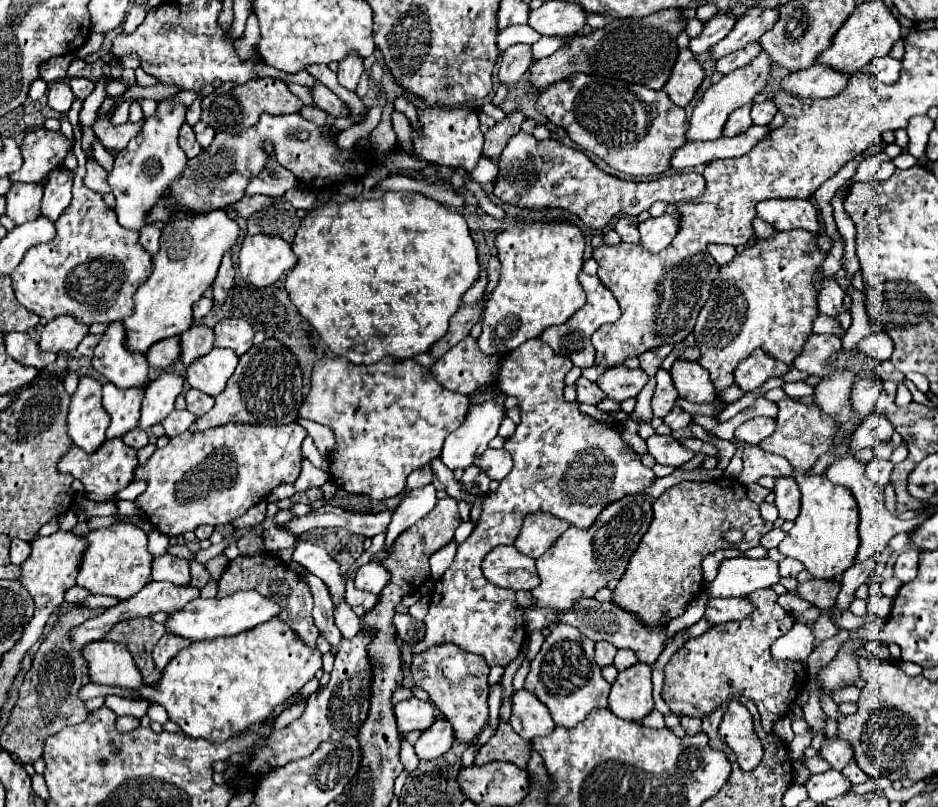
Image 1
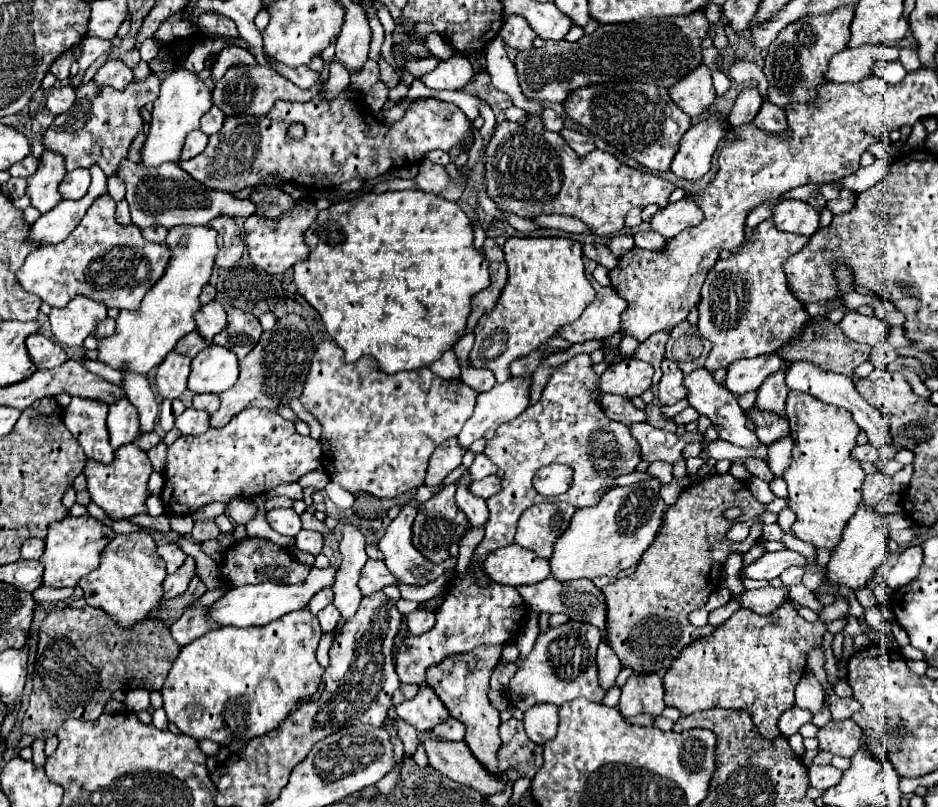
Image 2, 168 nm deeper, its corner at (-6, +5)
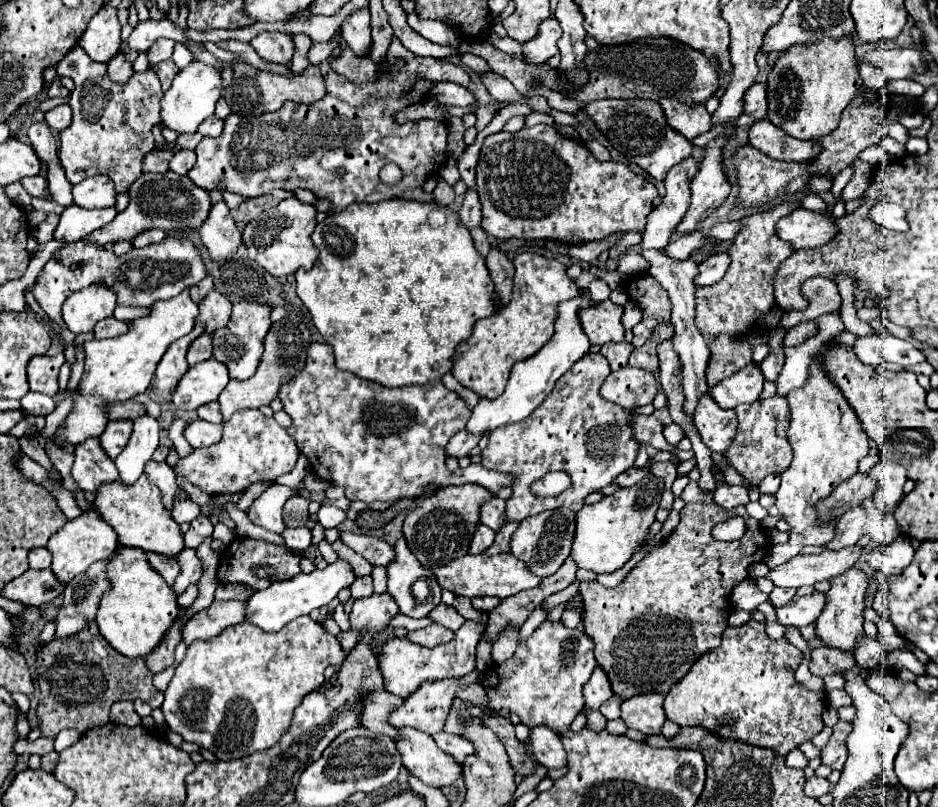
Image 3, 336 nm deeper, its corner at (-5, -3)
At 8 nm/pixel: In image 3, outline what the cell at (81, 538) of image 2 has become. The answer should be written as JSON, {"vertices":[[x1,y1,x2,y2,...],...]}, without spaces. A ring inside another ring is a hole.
{"vertices":[[89,508,75,520,67,520,67,524,59,532,55,532,47,544,47,550,53,556,51,570,65,584,69,584,73,580,73,576,83,574,93,562,111,556,111,552,115,552,115,548,117,548,115,530,109,528,109,524,99,516,99,512,95,508]]}

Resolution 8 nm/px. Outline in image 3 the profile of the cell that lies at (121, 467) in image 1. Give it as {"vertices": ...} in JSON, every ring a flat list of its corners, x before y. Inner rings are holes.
{"vertices":[[145,474,133,486,125,486,119,480,103,484,97,492,95,508,103,516,103,520,117,532,121,546,143,548,145,552,157,552,161,556,177,556,185,548,179,524,165,508,159,488,153,486]]}

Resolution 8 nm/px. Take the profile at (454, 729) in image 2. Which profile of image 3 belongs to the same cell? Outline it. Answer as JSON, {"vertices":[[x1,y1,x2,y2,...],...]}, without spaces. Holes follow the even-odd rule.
{"vertices":[[439,732,433,736,437,746,447,752,449,756,453,756,459,764,463,764,463,760,471,754,475,754,473,744,465,738,465,736,455,736,455,734,447,734,447,732]]}

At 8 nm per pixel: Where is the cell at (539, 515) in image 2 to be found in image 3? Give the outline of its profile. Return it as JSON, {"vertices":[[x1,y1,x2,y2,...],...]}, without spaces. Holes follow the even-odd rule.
{"vertices":[[569,508,559,510,547,510,535,516,529,516,519,524,515,534,511,536,511,554,527,564,527,568,539,576,547,578,559,570,559,566,565,562,565,558,571,552,575,536,575,512]]}

